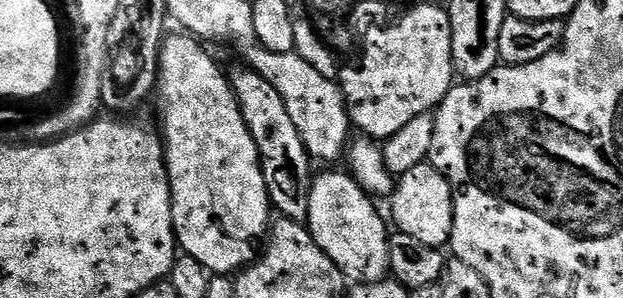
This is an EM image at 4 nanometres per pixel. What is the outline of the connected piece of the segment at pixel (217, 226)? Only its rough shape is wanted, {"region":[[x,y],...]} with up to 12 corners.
{"region":[[189,34],[158,61],[177,247],[230,276],[272,227],[231,81]]}

